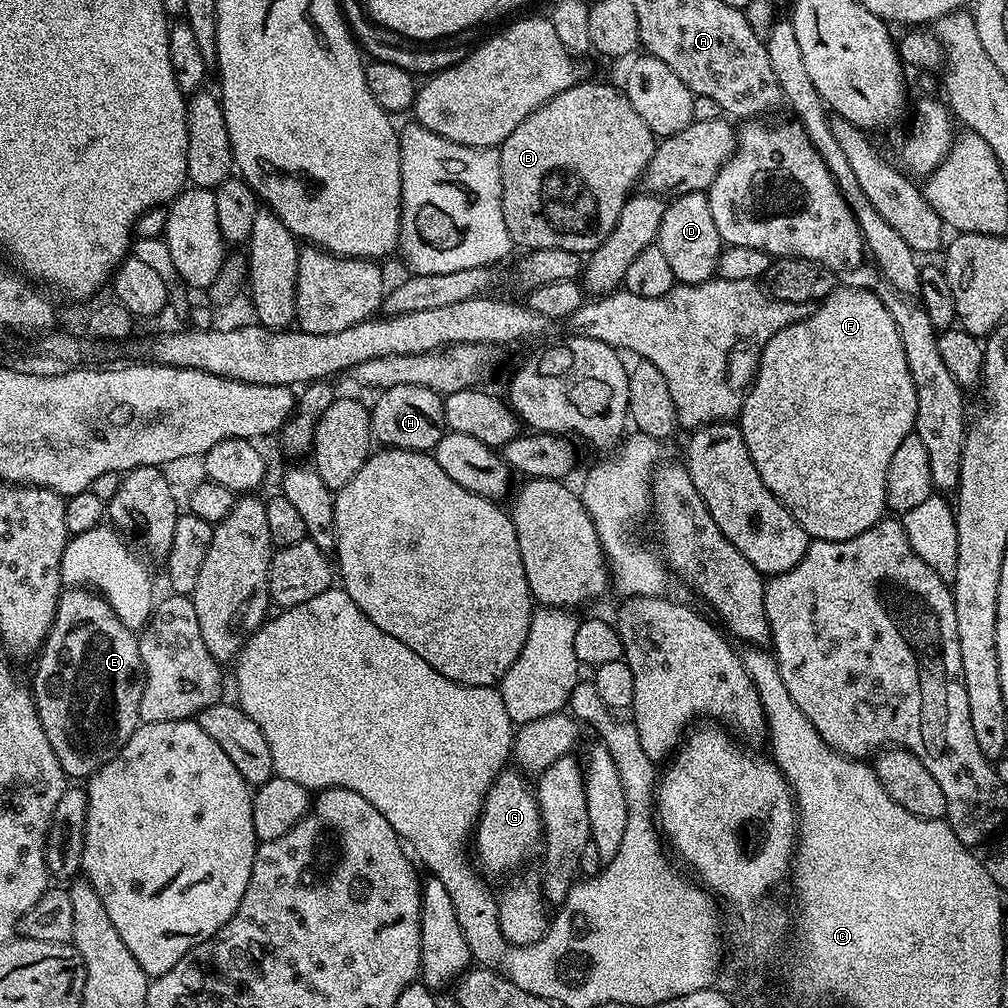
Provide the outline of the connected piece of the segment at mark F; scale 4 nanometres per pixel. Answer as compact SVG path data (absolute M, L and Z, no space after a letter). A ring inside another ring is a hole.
M837 288L809 311L803 320L794 322L770 342L760 355L760 366L744 397L744 405L738 417L738 427L746 442L746 450L750 450L750 458L766 486L786 506L786 510L806 530L812 540L849 540L866 530L870 530L885 515L888 499L886 498L886 470L890 470L890 458L894 458L902 438L913 435L916 426L916 395L914 382L910 378L910 366L906 366L906 350L902 350L902 338L898 334L898 326L894 318L890 318L890 310L882 306L879 295L868 288Z

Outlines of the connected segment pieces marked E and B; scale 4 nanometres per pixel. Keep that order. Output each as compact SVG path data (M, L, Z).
M65 587L60 594L56 618L52 623L52 628L48 631L48 636L44 640L43 648L38 653L38 659L40 661L36 664L36 677L30 680L30 687L32 697L36 699L36 709L38 710L38 718L42 722L42 730L46 734L46 738L50 742L50 746L54 750L54 754L58 758L65 776L69 778L75 778L75 776L87 778L92 776L99 768L106 766L106 762L110 762L118 754L118 750L122 750L122 746L126 746L126 742L134 734L134 730L140 727L142 723L140 719L140 703L144 693L144 663L140 657L140 641L137 633L120 621L118 614L114 614L112 607L104 601L99 592L91 588Z
M578 82L570 90L562 90L562 94L550 98L550 102L546 102L538 110L534 110L534 114L530 114L530 118L522 121L504 139L504 143L499 145L500 173L502 174L502 214L506 218L506 230L510 230L513 245L520 247L521 244L521 249L545 248L546 250L570 250L571 252L587 254L598 246L602 246L602 242L606 242L606 238L614 230L614 226L618 222L618 214L622 214L622 206L628 201L629 196L633 195L635 188L632 187L635 184L637 187L641 183L646 166L656 149L657 137L652 135L650 126L646 126L646 122L642 122L642 118L638 118L638 110L634 110L634 106L630 106L628 97L619 87L611 88L608 84L584 83Z

